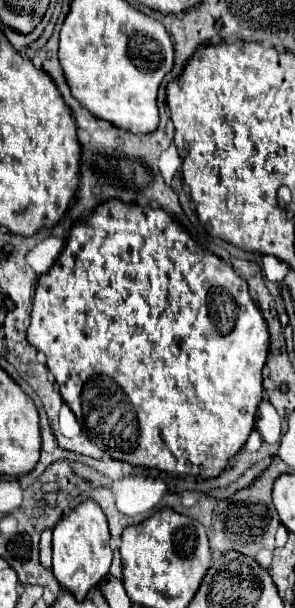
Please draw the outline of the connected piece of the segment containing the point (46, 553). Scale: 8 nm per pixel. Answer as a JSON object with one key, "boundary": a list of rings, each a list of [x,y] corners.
{"boundary":[[[47,528],[43,534],[41,534],[41,564],[45,568],[51,568],[51,530]]]}

